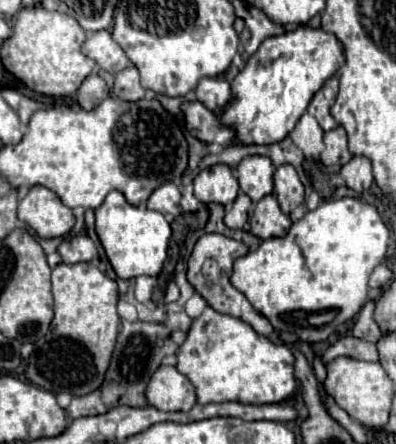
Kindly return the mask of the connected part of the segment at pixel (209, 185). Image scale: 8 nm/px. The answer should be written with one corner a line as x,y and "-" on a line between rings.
215,165
211,169
203,169
195,181
195,197
201,203
231,203
239,193
239,183
227,165

